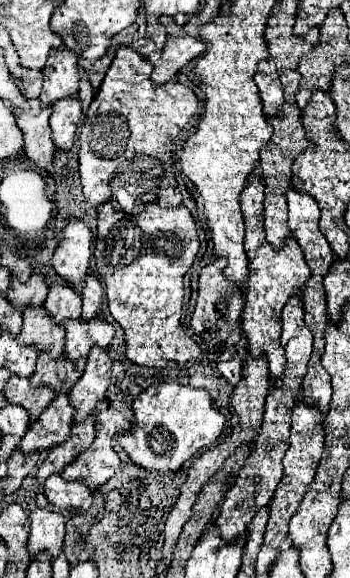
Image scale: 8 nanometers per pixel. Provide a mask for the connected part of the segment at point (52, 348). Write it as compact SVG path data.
M27 307L23 309L23 329L17 337L21 345L33 345L37 351L45 351L51 359L61 359L63 343L65 343L65 329L57 323L51 323L47 311Z

